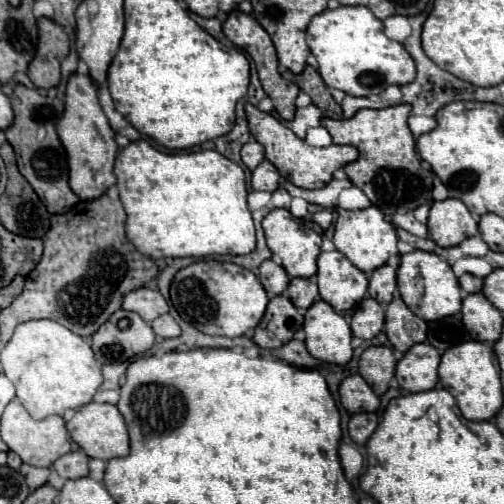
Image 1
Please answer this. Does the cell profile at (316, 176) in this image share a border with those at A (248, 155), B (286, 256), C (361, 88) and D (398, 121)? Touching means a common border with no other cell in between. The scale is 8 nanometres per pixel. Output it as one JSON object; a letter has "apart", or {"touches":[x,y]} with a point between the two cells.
{"A":{"touches":[262,146]},"B":"apart","C":"apart","D":{"touches":[350,145]}}

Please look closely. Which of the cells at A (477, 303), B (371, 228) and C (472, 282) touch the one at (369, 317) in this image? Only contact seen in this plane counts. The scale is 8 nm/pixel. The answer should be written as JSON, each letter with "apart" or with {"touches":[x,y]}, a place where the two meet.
{"A":"apart","B":"apart","C":"apart"}

